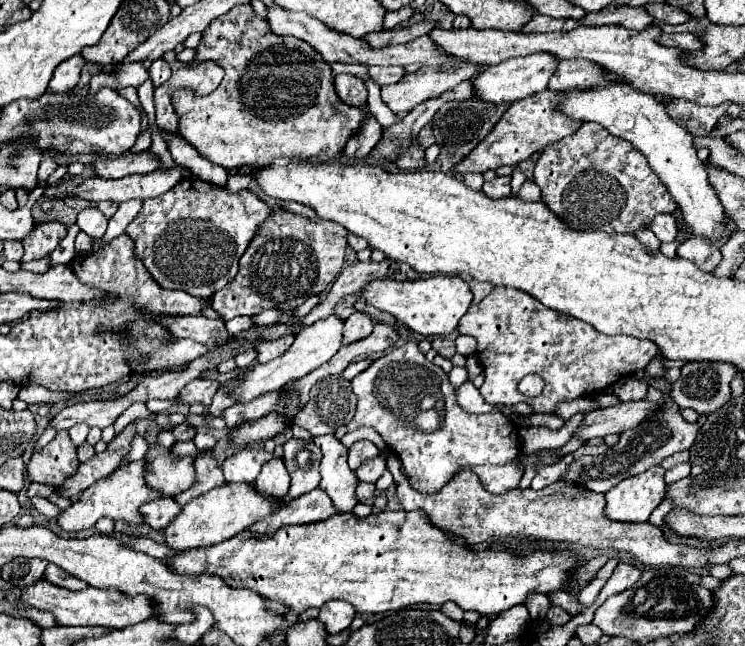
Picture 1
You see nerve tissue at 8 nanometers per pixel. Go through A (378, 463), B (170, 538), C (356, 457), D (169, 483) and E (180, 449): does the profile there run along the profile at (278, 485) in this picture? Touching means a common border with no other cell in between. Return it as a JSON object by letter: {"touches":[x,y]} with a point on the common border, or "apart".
{"A":"apart","B":{"touches":[264,496]},"C":"apart","D":"apart","E":"apart"}

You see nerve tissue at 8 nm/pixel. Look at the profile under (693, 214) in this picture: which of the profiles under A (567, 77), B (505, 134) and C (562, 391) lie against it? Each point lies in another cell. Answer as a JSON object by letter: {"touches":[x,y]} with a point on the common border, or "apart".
{"A":{"touches":[584,87]},"B":{"touches":[565,114]},"C":"apart"}

